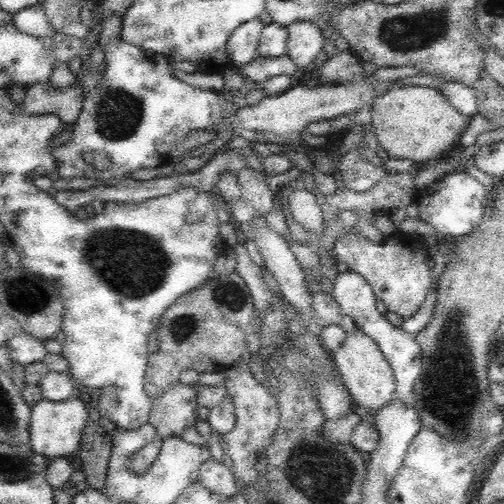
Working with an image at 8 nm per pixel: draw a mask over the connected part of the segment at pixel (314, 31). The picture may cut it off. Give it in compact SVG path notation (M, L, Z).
M295 21L286 28L287 54L298 67L310 64L324 50L322 31L312 22Z

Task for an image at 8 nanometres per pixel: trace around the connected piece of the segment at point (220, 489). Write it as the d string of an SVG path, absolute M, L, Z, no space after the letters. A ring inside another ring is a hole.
M213 458L201 464L199 481L222 498L236 494L240 488L230 468Z

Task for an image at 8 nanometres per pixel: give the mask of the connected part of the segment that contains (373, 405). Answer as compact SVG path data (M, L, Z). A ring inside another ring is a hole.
M355 327L350 334L346 334L342 346L336 350L332 359L336 366L335 373L342 378L351 400L356 406L366 408L375 414L393 400L395 379L392 367L376 342L359 328Z

